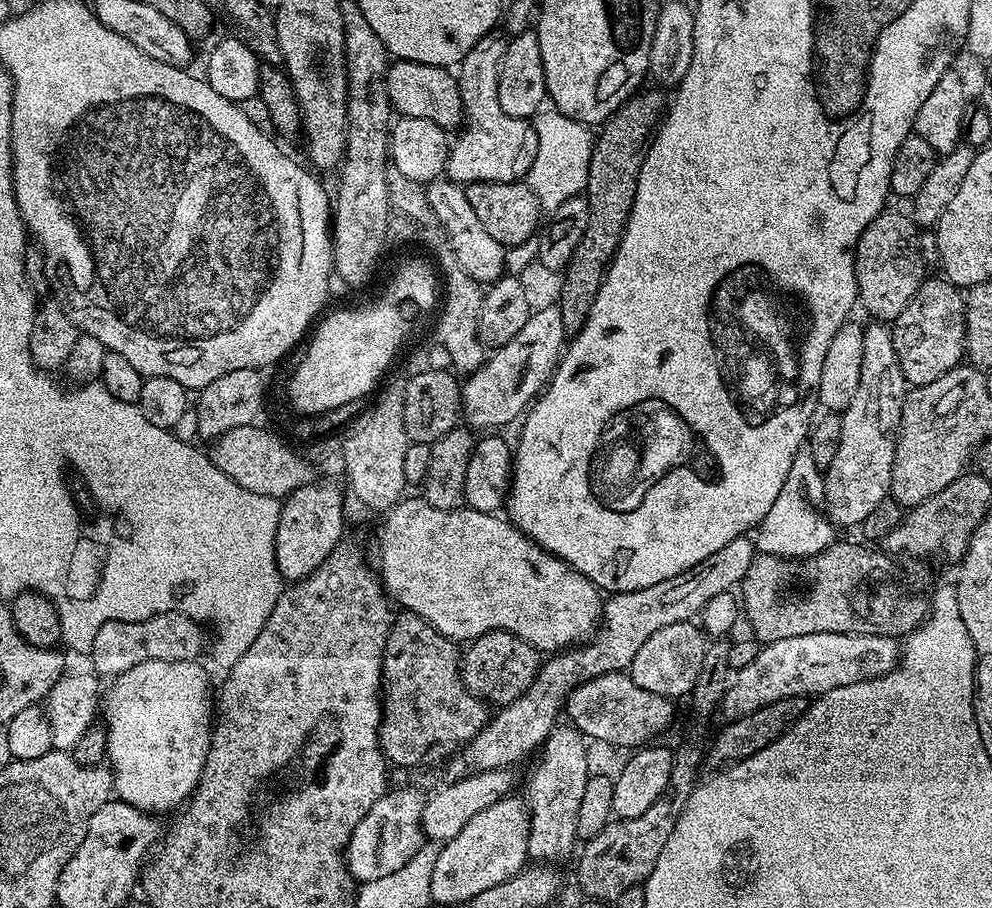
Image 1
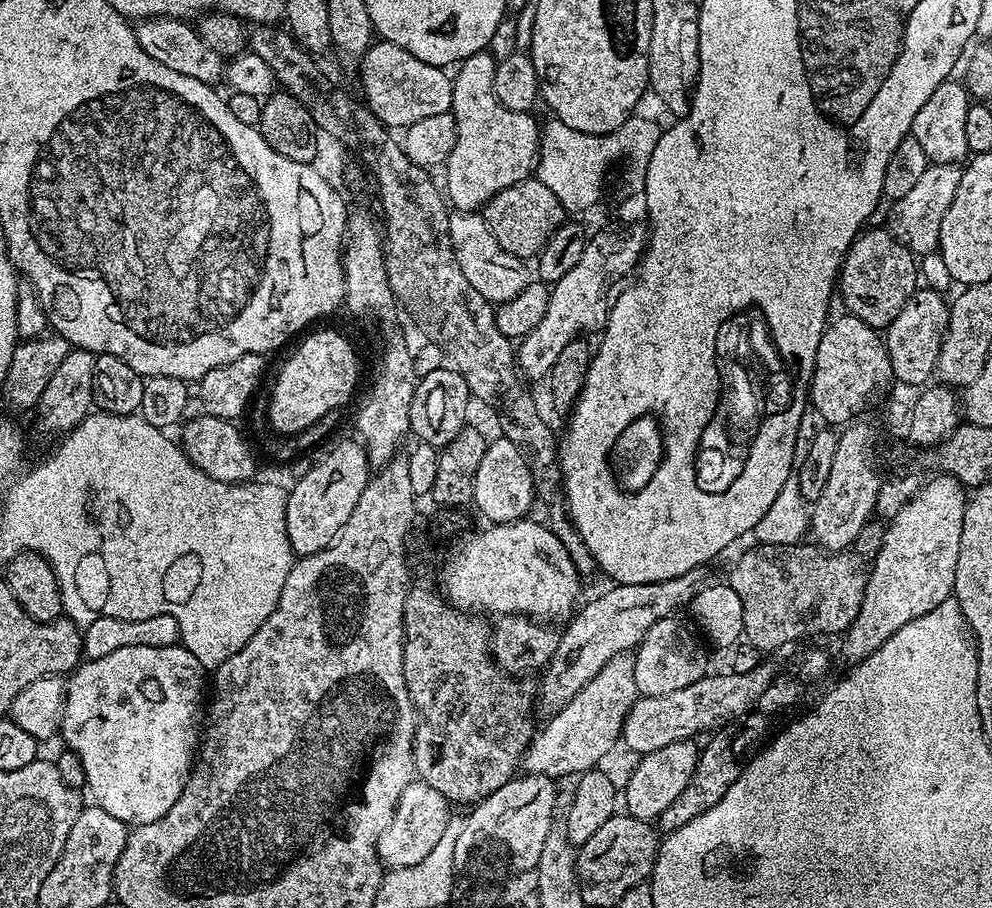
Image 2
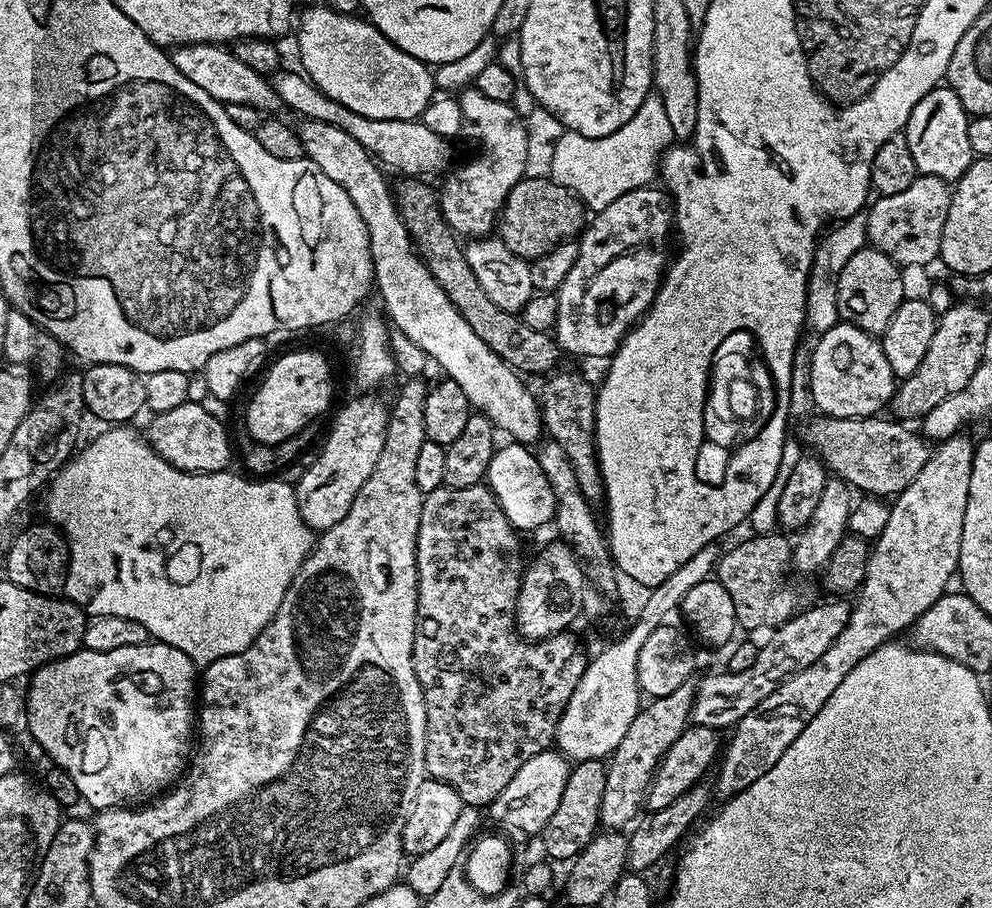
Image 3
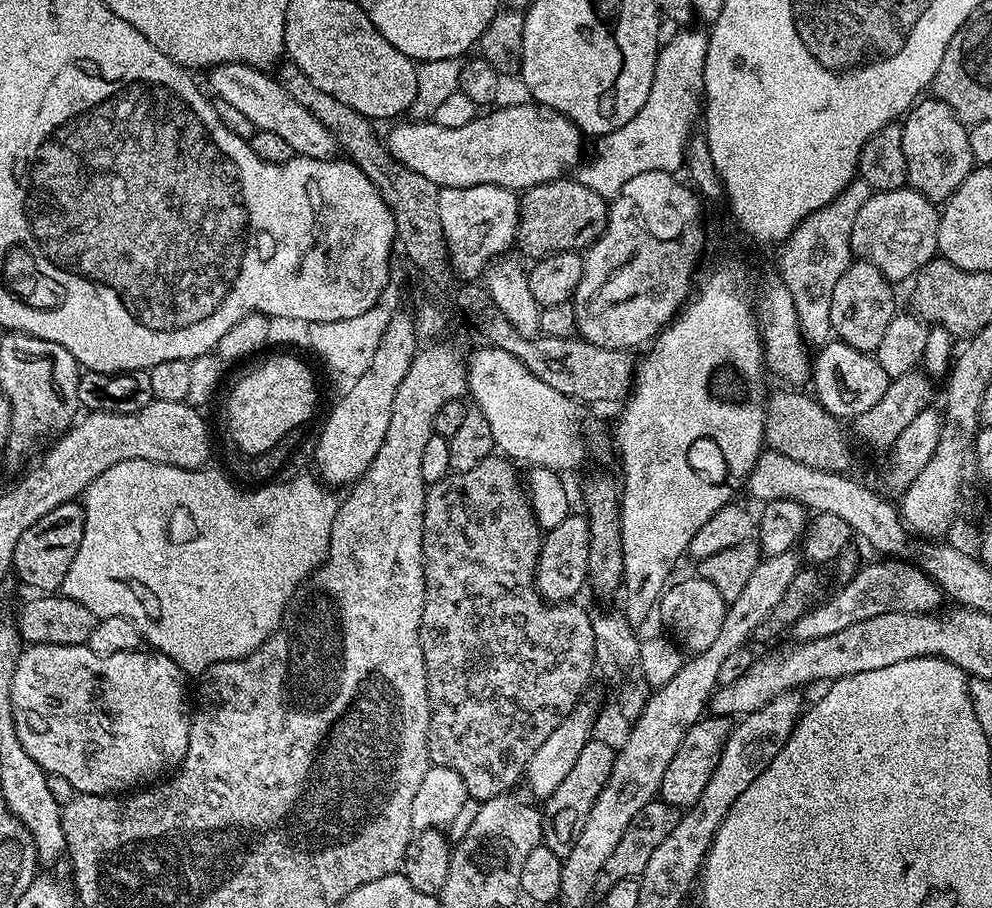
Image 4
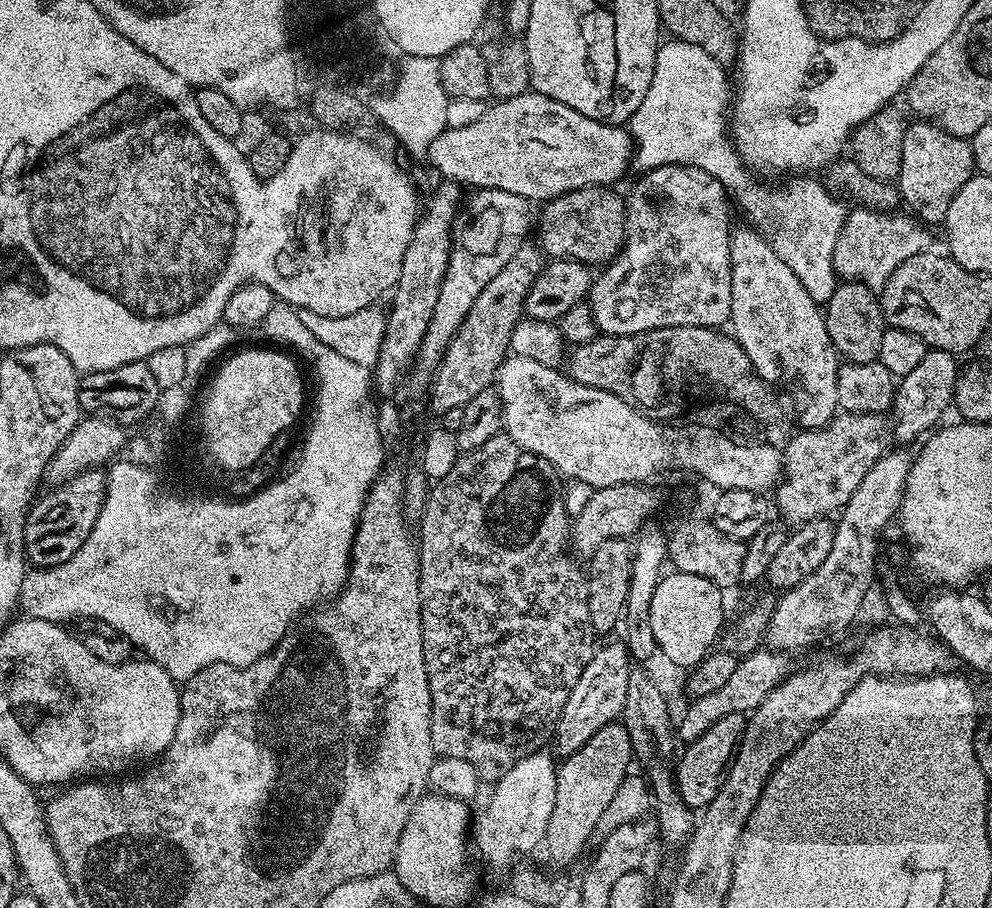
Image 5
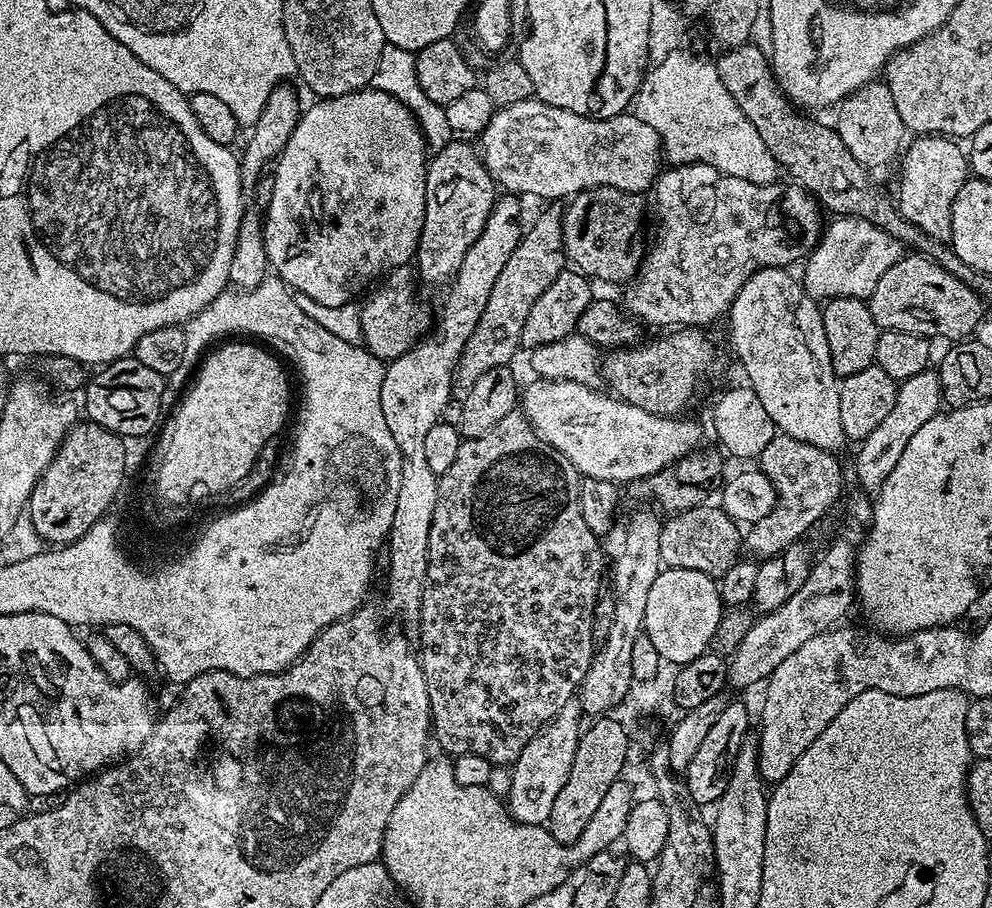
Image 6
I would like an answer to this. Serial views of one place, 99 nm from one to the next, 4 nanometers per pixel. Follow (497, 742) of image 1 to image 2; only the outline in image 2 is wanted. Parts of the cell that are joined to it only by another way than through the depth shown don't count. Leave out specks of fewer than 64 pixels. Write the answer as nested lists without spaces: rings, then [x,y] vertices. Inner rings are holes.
[[[695,568],[678,578],[662,582],[613,583],[608,586],[612,588],[594,597],[584,609],[581,607],[563,625],[565,628],[560,632],[558,650],[554,650],[550,662],[543,669],[540,688],[538,684],[539,711],[541,708],[544,714],[558,712],[562,706],[566,706],[566,702],[570,702],[570,698],[574,698],[574,694],[578,694],[578,690],[582,690],[582,686],[586,686],[586,682],[590,682],[590,678],[594,678],[594,674],[598,674],[598,670],[602,670],[602,666],[606,666],[606,662],[610,662],[610,658],[635,649],[654,622],[679,613],[683,604],[684,607],[691,605],[692,599],[706,584],[704,574],[704,568]]]

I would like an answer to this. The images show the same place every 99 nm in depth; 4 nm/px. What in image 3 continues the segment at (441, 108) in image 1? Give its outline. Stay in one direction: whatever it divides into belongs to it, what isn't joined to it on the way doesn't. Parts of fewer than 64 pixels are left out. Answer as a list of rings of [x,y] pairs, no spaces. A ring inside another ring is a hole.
[[[321,6],[321,8],[308,8],[304,13],[299,13],[298,27],[296,32],[296,48],[300,51],[300,64],[303,75],[315,84],[318,90],[322,90],[322,94],[329,96],[334,102],[342,102],[342,106],[346,106],[346,110],[354,110],[354,114],[362,114],[362,118],[374,118],[375,120],[415,120],[423,117],[424,111],[428,103],[433,100],[434,93],[437,91],[434,72],[429,65],[423,64],[418,58],[414,58],[410,54],[406,54],[406,50],[402,50],[398,46],[394,46],[394,42],[390,42],[390,38],[386,38],[377,28],[375,28],[371,20],[361,18],[359,15],[349,14],[347,12],[336,12],[334,9]]]

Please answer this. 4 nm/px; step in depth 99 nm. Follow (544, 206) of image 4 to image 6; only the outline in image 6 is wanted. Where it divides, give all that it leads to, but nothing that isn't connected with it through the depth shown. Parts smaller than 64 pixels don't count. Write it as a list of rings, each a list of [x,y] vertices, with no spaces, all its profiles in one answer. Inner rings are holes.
[[[610,186],[588,188],[571,197],[564,208],[562,222],[564,255],[571,267],[593,281],[605,280],[621,286],[631,282],[646,255],[644,199],[641,193],[614,190]]]

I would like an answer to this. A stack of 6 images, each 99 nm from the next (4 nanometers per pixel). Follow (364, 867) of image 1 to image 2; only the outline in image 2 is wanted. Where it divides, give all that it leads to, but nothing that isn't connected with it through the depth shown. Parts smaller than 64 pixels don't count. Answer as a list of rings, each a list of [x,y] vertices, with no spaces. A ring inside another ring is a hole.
[[[413,778],[410,786],[402,790],[402,798],[398,798],[398,806],[394,810],[394,818],[390,818],[390,826],[382,830],[376,843],[376,853],[380,856],[380,863],[385,869],[401,868],[402,866],[418,866],[439,840],[448,825],[450,815],[450,801],[434,786],[426,786],[419,778]]]

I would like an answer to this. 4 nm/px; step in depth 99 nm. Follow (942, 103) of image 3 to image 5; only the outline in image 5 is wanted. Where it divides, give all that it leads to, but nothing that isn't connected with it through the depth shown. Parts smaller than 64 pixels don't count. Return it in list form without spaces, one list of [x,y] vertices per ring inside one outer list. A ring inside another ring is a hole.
[[[912,122],[902,138],[902,170],[898,177],[898,196],[925,225],[943,225],[946,210],[954,202],[954,194],[966,186],[974,174],[972,145],[965,137],[950,134],[931,122]]]

